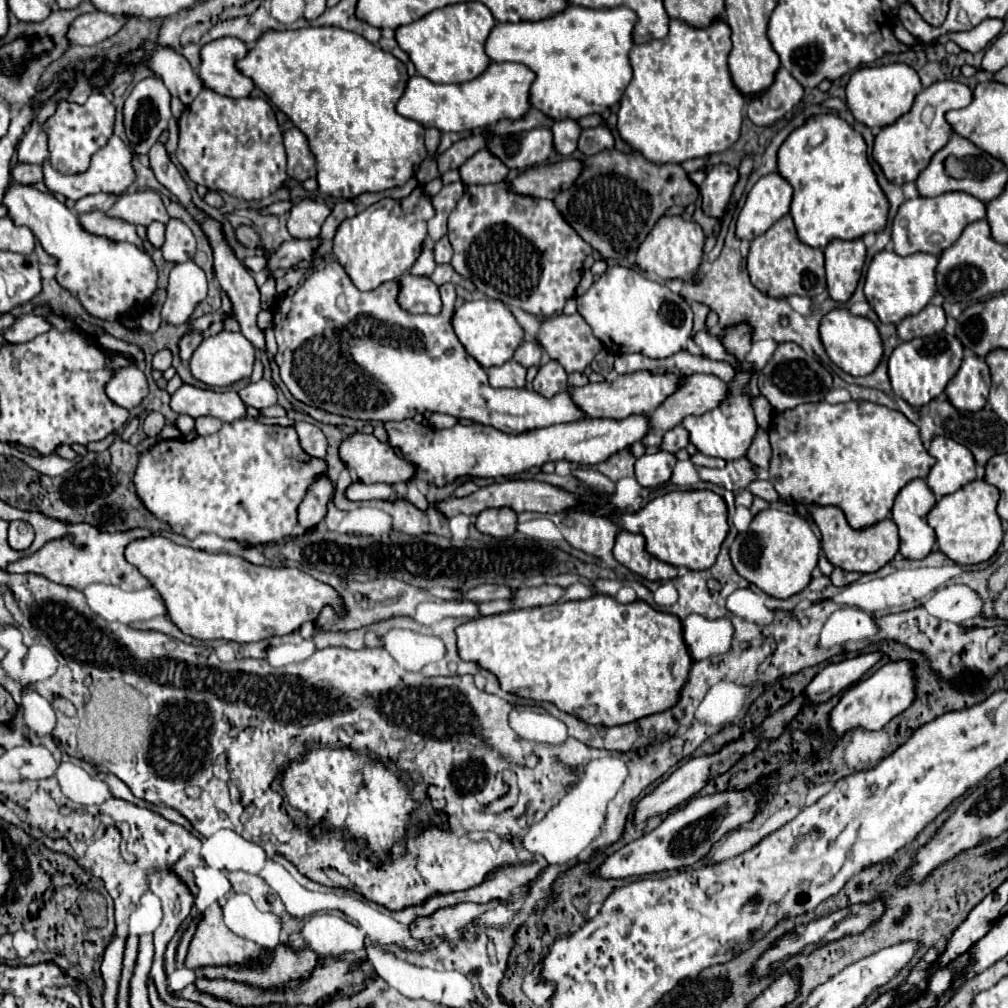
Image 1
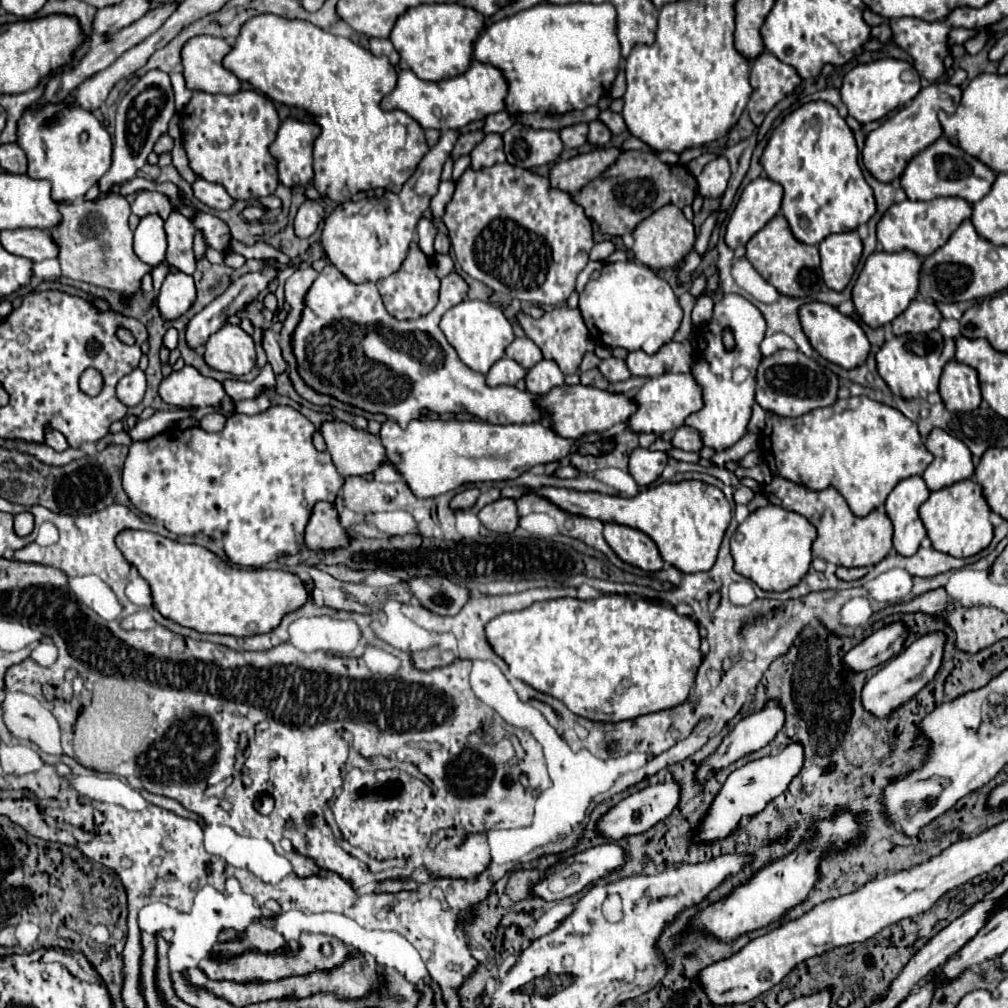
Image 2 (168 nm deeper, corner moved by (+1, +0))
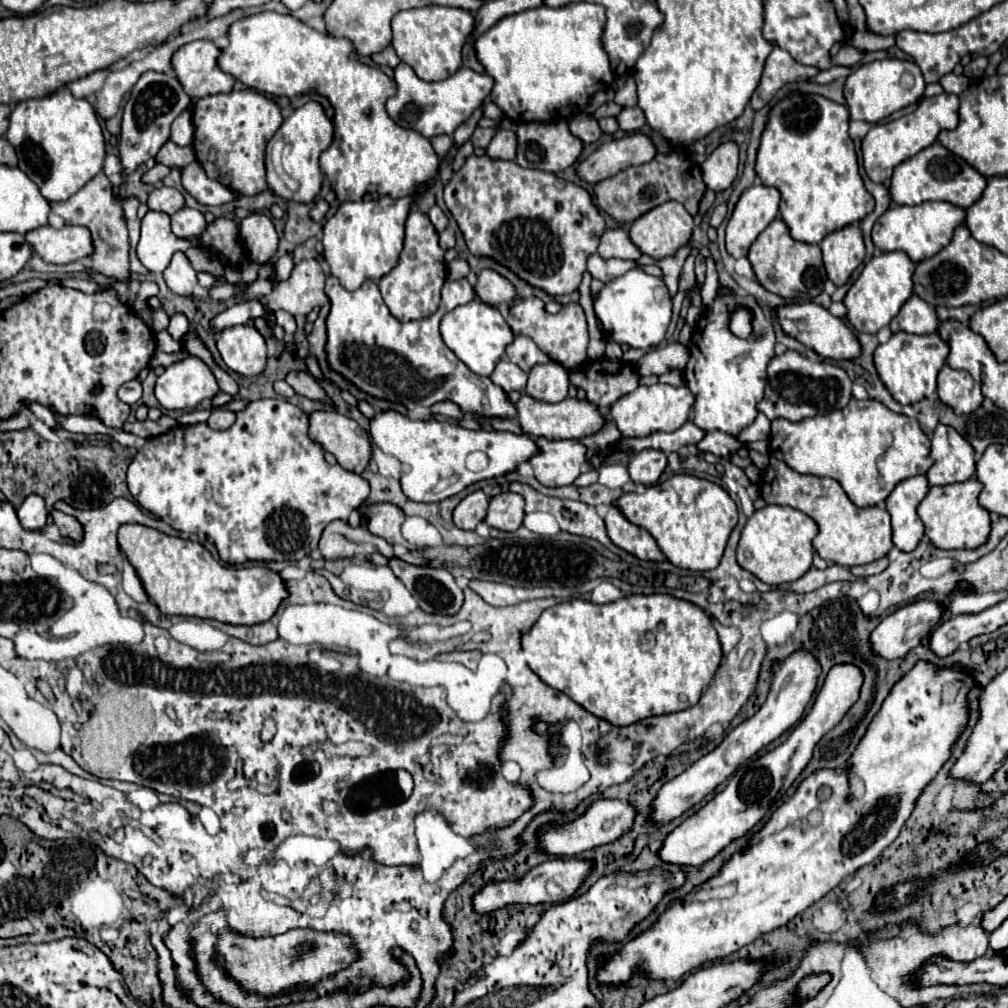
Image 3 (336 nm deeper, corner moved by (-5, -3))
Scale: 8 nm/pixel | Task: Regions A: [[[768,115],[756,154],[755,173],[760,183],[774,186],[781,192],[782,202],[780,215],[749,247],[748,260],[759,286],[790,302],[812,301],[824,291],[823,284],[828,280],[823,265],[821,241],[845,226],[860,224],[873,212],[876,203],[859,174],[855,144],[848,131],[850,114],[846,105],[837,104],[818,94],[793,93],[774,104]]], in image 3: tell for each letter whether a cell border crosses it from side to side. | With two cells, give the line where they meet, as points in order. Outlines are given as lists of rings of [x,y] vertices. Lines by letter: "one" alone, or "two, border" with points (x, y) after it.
A: two, border (779, 215), (794, 239), (819, 245)

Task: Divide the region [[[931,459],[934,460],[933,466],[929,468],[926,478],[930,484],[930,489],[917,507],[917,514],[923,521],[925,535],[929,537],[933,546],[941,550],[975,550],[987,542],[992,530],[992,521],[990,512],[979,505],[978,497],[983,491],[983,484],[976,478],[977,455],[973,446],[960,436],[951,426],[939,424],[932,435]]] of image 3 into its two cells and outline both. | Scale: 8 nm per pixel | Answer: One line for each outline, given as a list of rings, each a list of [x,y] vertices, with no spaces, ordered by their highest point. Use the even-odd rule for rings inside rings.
[[[939,424],[930,442],[930,456],[934,460],[926,475],[930,486],[946,486],[976,477],[975,449],[954,428]]]
[[[976,477],[946,486],[930,486],[927,496],[917,507],[917,514],[923,521],[925,535],[933,546],[941,550],[975,550],[987,542],[992,521],[990,512],[979,505],[981,491],[983,484]]]

